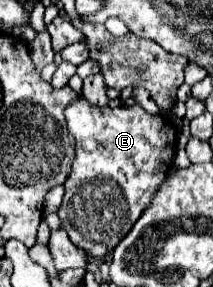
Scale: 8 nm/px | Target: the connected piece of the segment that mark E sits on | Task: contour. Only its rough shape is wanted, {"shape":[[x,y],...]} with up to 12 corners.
{"shape":[[141,106],[65,108],[57,214],[107,256],[167,176],[177,130]]}

